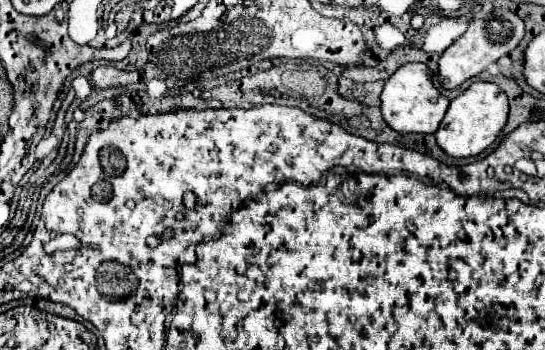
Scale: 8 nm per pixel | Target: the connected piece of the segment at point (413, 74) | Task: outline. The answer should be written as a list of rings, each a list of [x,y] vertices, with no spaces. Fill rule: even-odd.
[[[406,63],[384,83],[380,95],[386,123],[400,133],[436,133],[450,99],[440,95],[432,83],[432,71],[424,63]]]

